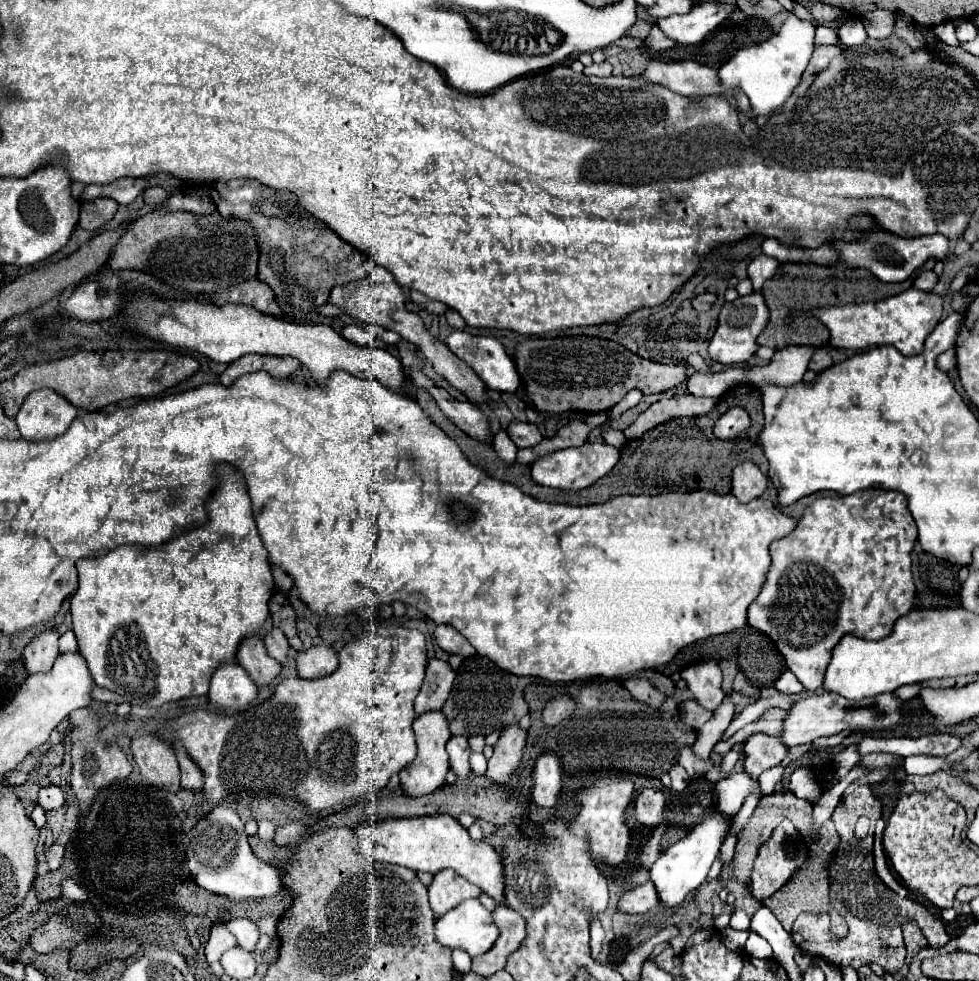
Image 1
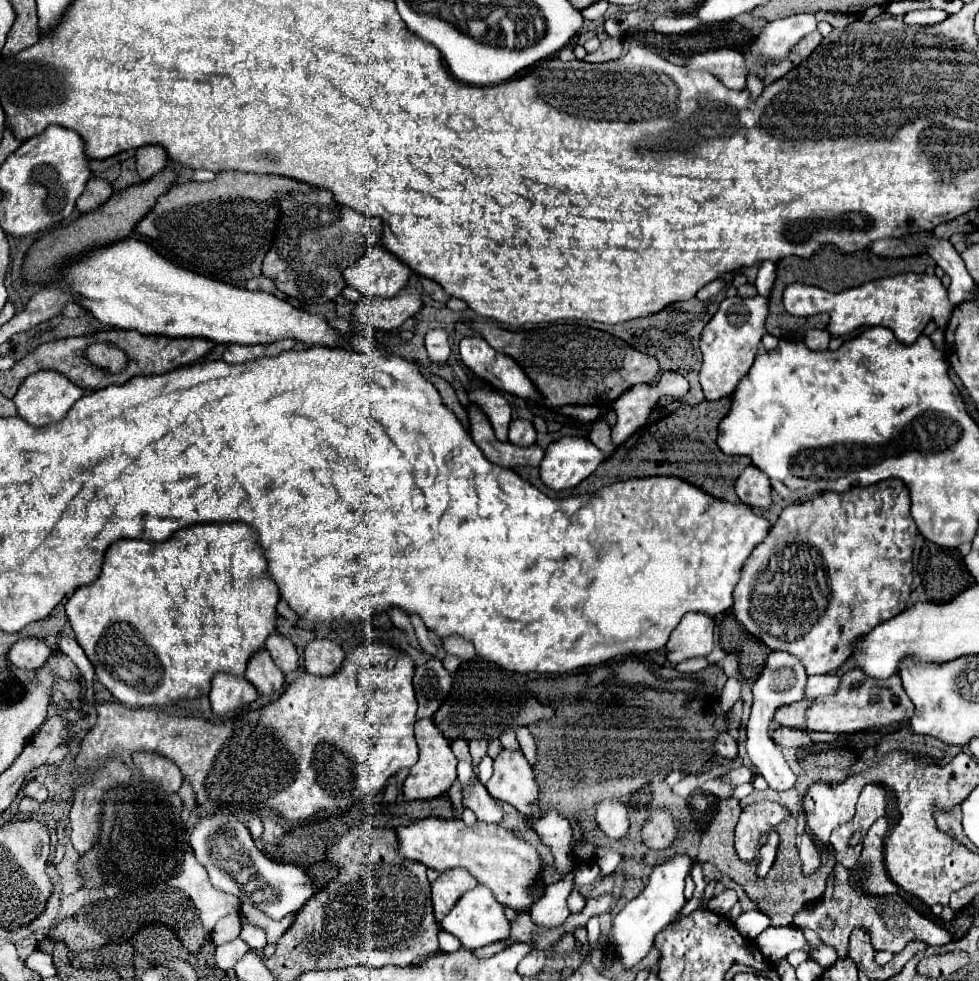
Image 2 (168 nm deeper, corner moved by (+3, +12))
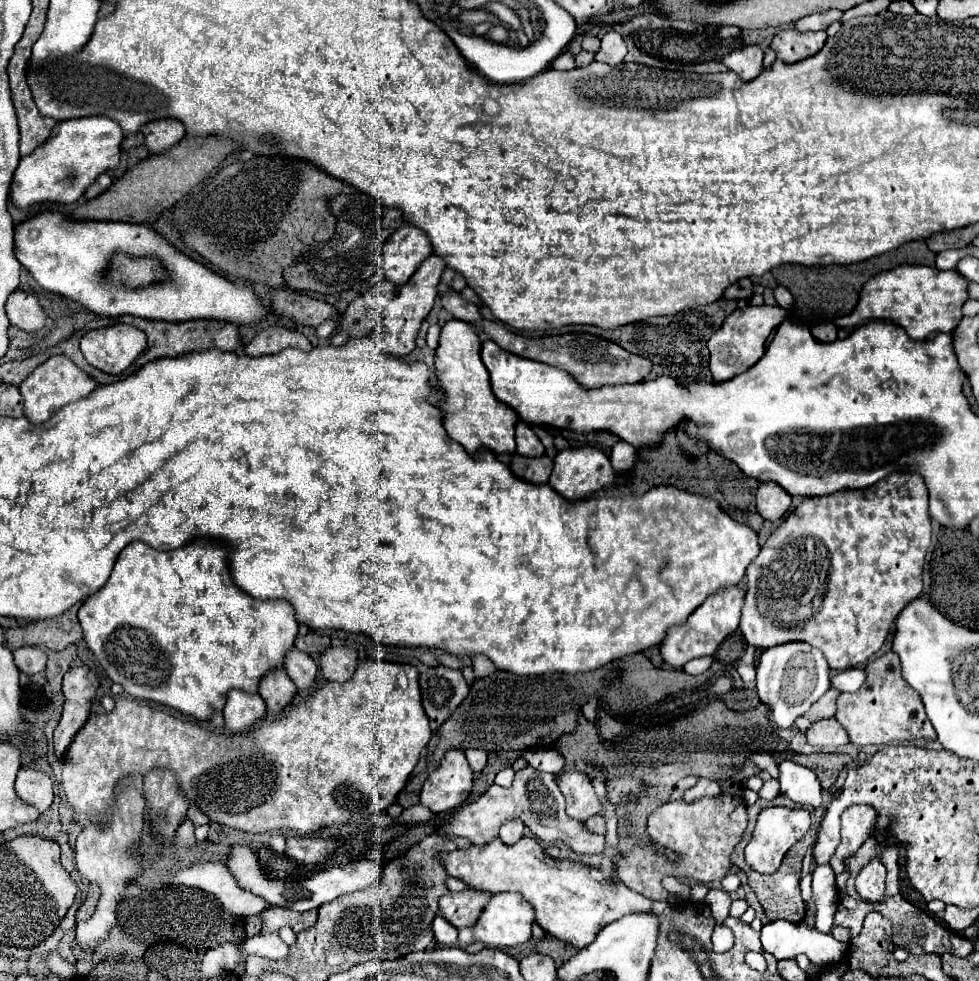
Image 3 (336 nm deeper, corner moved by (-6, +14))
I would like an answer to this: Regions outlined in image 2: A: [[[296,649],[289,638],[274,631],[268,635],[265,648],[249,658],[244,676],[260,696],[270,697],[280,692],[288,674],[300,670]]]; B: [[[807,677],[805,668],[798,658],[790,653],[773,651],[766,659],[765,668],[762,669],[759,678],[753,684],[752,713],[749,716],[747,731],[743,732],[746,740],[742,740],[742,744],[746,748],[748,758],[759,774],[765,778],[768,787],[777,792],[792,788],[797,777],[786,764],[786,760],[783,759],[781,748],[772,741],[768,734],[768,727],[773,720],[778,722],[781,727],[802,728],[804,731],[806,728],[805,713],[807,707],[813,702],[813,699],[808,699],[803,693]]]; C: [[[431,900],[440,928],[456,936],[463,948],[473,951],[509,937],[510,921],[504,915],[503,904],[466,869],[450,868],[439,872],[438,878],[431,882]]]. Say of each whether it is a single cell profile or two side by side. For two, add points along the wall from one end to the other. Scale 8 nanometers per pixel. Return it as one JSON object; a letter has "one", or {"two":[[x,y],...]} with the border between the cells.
{"A":{"two":[[265,648],[273,662],[286,676]]},"B":{"two":[[805,697],[798,701],[780,705],[774,711],[773,719]]},"C":{"two":[[478,884],[469,889],[440,919],[440,922]]}}

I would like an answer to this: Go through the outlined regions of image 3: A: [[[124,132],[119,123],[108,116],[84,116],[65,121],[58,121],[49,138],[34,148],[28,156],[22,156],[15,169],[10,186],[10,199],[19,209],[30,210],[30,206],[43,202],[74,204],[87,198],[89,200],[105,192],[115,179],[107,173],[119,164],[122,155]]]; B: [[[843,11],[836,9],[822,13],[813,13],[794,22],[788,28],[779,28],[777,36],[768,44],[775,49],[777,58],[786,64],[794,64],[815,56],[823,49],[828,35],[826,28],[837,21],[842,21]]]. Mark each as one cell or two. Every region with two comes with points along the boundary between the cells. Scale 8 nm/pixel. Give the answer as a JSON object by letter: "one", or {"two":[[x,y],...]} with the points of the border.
{"A":{"two":[[106,173],[100,174],[94,180],[85,190],[84,197]]},"B":{"two":[[792,26],[801,31],[825,31]]}}

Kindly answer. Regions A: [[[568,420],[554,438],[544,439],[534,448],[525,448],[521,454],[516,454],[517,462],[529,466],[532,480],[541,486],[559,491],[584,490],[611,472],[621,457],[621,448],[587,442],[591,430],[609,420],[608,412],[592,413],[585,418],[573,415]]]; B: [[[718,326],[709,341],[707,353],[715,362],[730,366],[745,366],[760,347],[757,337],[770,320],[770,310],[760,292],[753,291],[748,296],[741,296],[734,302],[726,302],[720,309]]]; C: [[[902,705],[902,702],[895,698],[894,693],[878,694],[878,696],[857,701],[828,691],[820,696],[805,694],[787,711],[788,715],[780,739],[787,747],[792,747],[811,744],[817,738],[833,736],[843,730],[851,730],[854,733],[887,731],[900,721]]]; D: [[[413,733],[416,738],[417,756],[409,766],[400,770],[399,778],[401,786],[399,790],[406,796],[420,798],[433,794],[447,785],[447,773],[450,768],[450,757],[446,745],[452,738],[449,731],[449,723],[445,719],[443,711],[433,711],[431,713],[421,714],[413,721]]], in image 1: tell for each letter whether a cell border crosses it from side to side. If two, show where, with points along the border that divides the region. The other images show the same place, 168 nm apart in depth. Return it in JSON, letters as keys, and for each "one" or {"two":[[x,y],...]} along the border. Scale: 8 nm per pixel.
{"A":{"two":[[586,442],[580,446],[556,449],[536,459],[529,466]]},"B":"one","C":"one","D":"one"}

